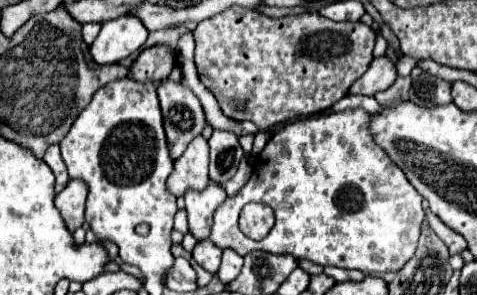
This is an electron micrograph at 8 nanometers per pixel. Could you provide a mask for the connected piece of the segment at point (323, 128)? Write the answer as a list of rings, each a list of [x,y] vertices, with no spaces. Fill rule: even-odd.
[[[362,108],[332,112],[318,118],[298,120],[276,132],[254,162],[254,172],[242,190],[224,200],[214,214],[208,240],[218,248],[234,248],[238,254],[264,250],[272,254],[292,254],[308,258],[320,266],[338,266],[362,270],[366,274],[382,274],[400,270],[414,254],[420,226],[424,220],[422,196],[412,188],[404,172],[392,164],[388,154],[372,140],[368,132],[368,112]],[[248,202],[268,204],[276,214],[276,224],[262,240],[250,240],[238,228],[238,214]]]

